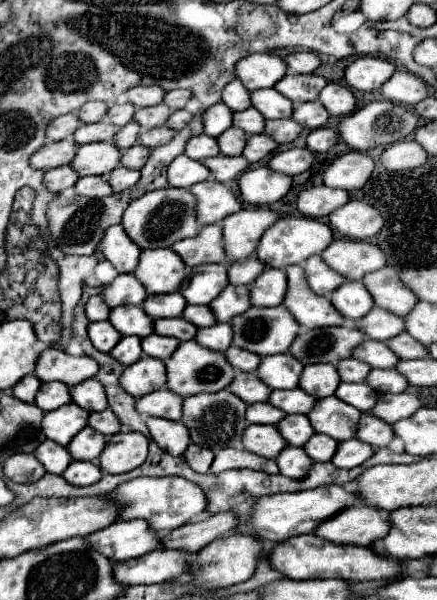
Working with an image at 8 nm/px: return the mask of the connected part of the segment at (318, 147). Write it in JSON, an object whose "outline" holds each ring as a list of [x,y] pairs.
{"outline":[[[320,127],[310,131],[310,135],[306,137],[306,145],[308,149],[312,149],[314,153],[326,153],[330,151],[334,145],[338,143],[338,131],[330,129],[330,127]]]}

